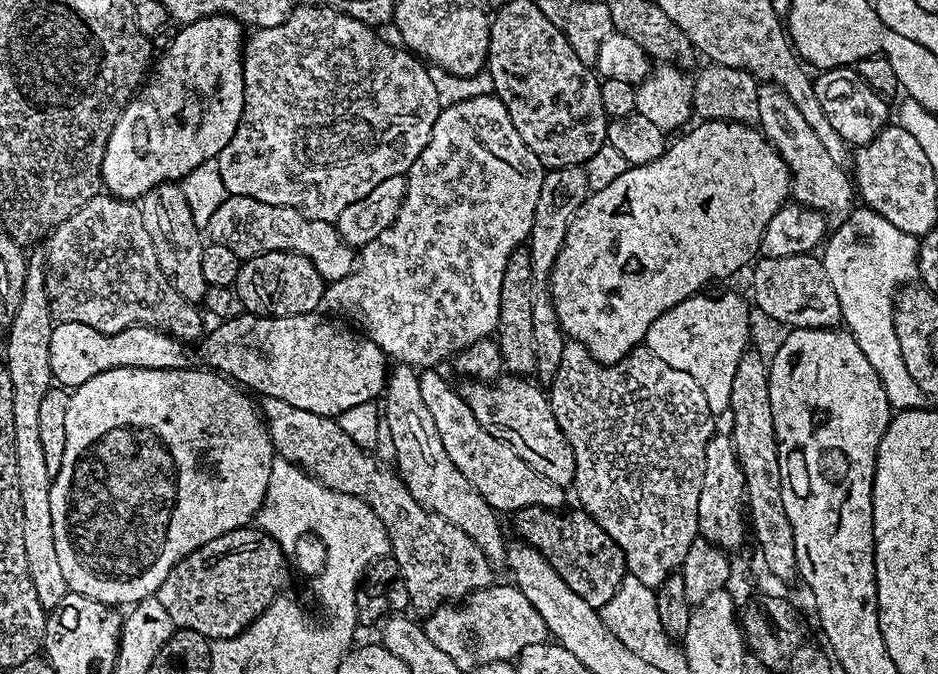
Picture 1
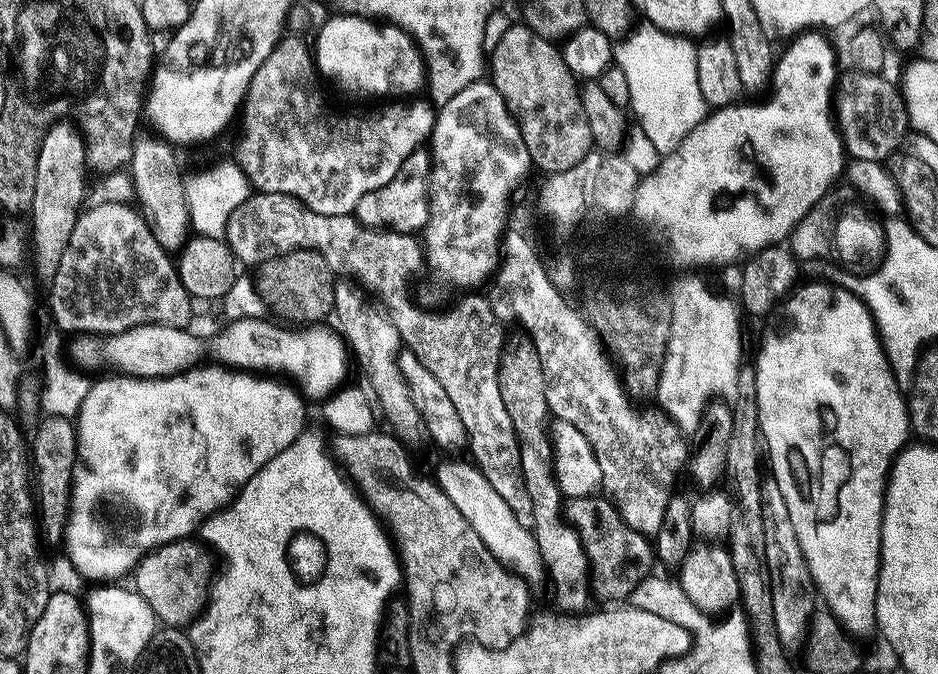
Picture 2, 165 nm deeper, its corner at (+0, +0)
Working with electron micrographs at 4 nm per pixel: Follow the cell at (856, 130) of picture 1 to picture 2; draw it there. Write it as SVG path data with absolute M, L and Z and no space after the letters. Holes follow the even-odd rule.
M848 72L839 81L834 102L834 119L847 155L853 160L866 159L876 163L887 161L887 156L899 150L904 135L910 132L904 93L887 80L887 75L879 72Z

